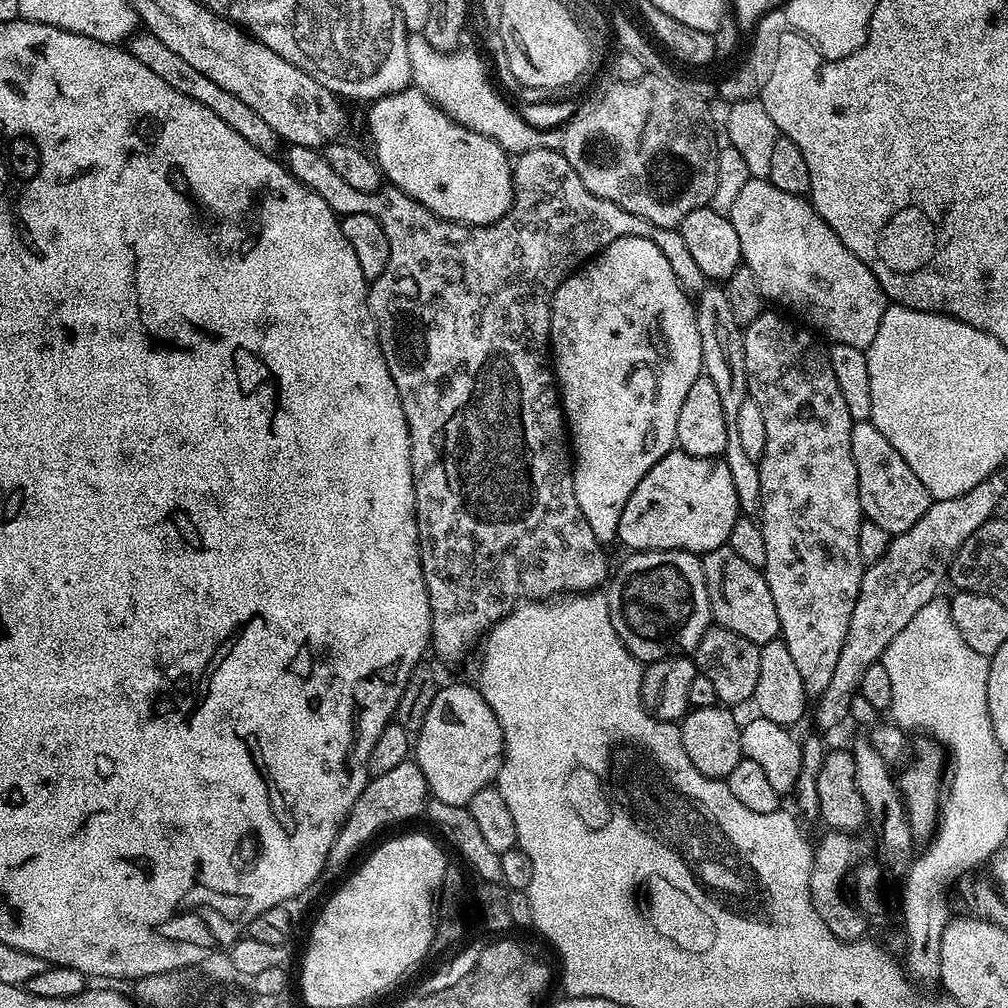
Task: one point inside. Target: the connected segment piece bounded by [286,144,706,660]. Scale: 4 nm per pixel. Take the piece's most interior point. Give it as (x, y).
(464, 313)

